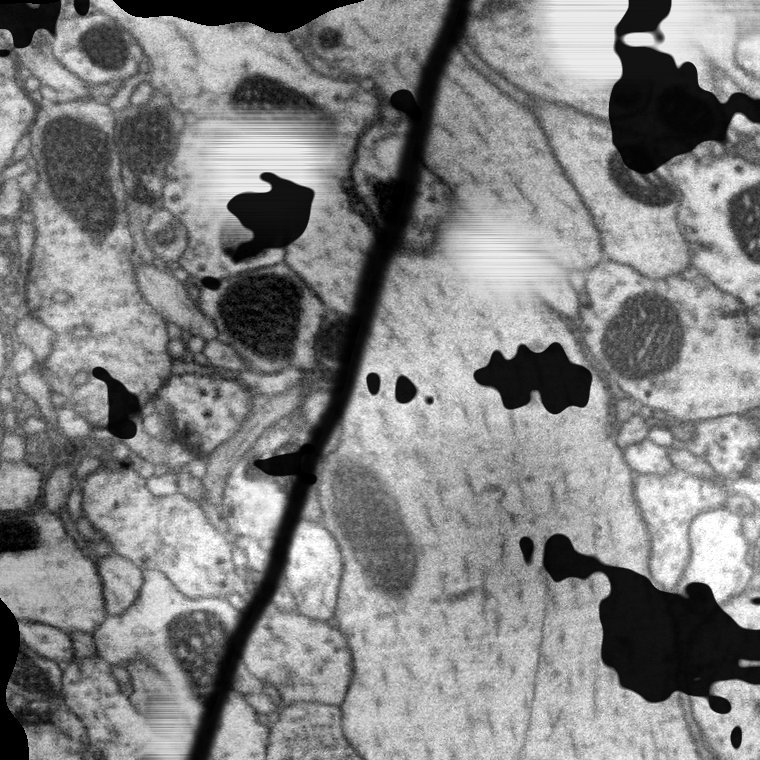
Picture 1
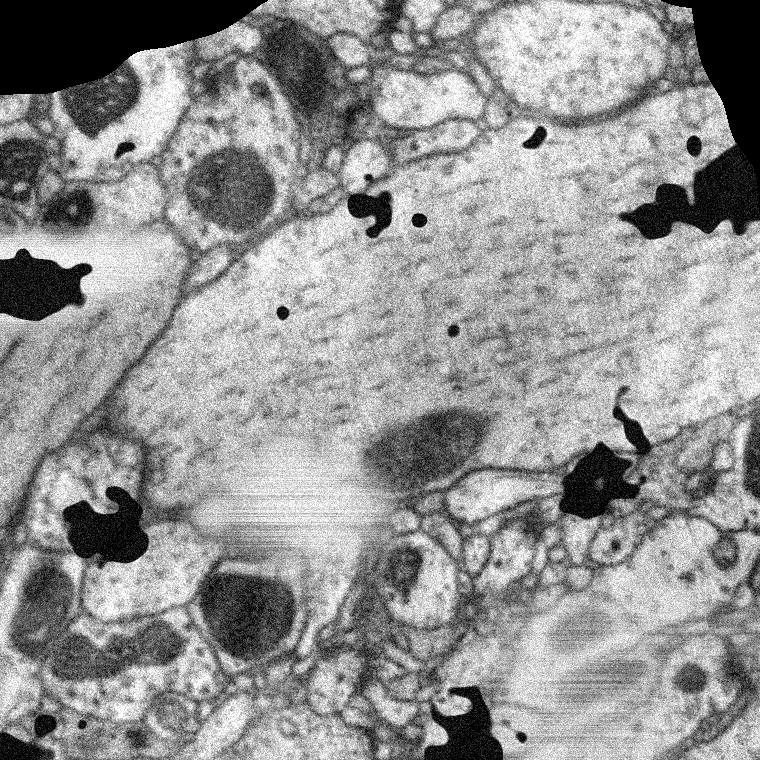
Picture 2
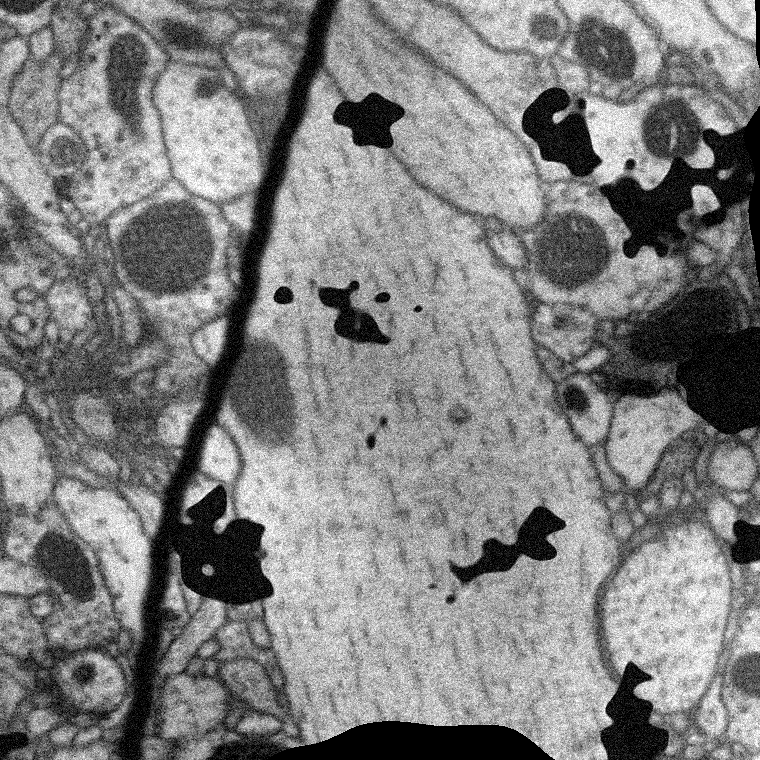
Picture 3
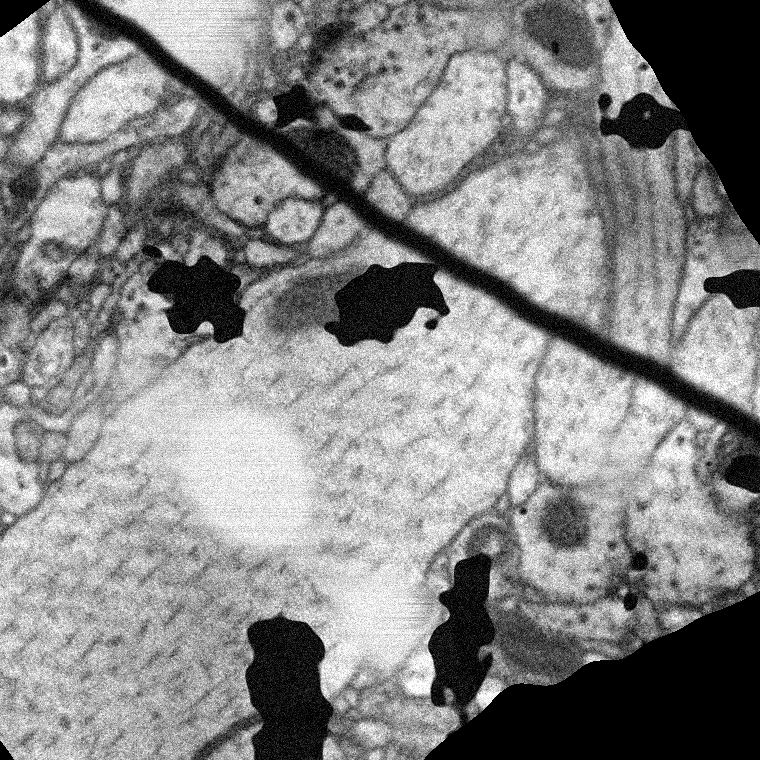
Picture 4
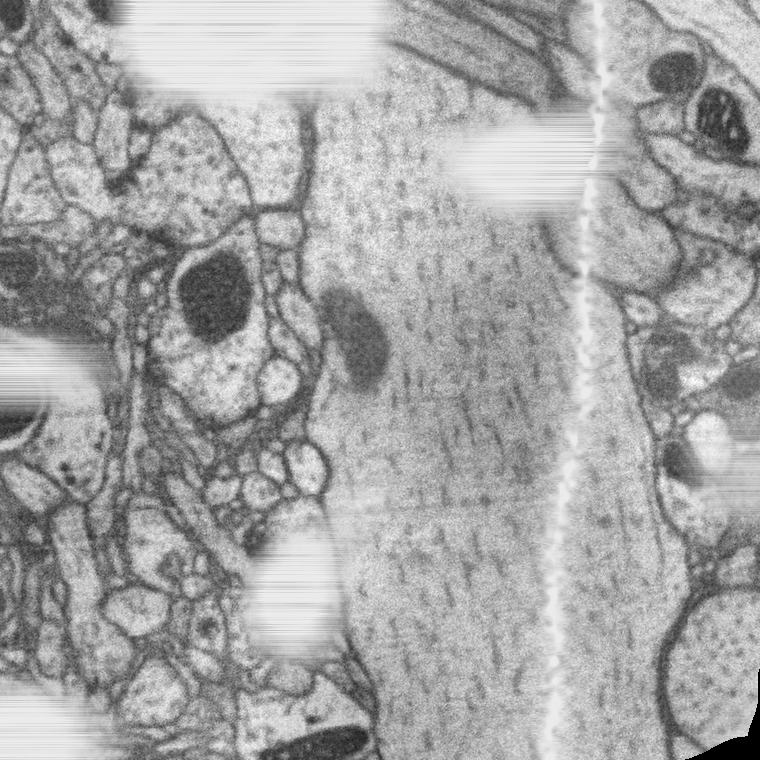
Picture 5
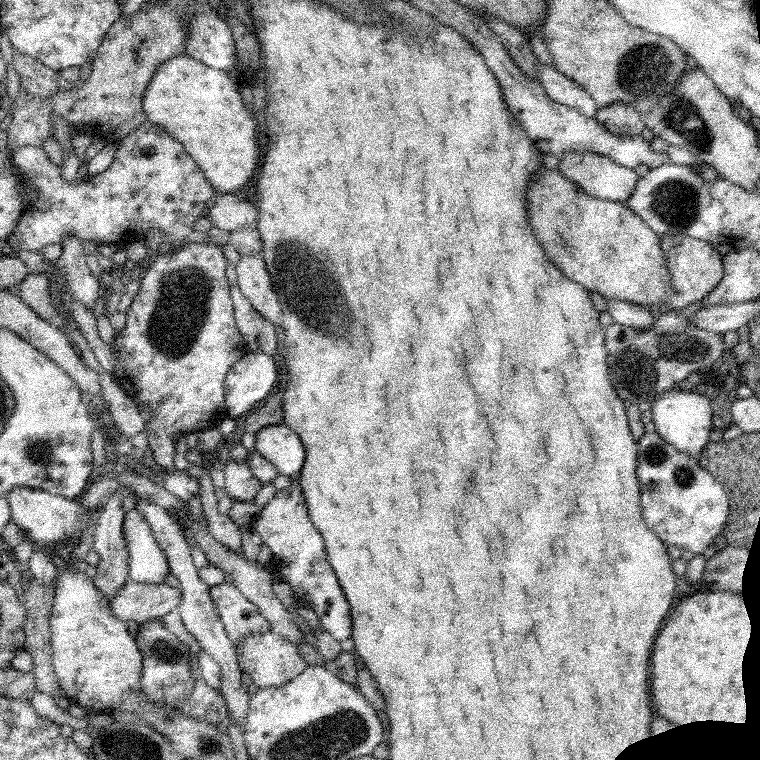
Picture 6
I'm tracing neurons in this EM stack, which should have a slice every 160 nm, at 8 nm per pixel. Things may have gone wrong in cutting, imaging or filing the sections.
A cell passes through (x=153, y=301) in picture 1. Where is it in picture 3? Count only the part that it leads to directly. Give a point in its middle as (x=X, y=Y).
(x=22, y=171)

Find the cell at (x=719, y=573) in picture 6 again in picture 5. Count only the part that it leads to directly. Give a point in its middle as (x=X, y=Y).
(x=740, y=570)

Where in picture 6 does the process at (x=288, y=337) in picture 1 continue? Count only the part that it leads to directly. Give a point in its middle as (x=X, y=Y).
(x=182, y=337)

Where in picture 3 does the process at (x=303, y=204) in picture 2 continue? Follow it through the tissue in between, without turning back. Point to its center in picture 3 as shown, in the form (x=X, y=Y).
(x=569, y=331)

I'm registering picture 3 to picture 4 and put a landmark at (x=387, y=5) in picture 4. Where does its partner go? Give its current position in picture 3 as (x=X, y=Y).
(x=55, y=117)

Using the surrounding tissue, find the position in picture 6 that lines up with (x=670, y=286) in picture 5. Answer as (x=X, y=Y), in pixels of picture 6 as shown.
(x=643, y=279)

